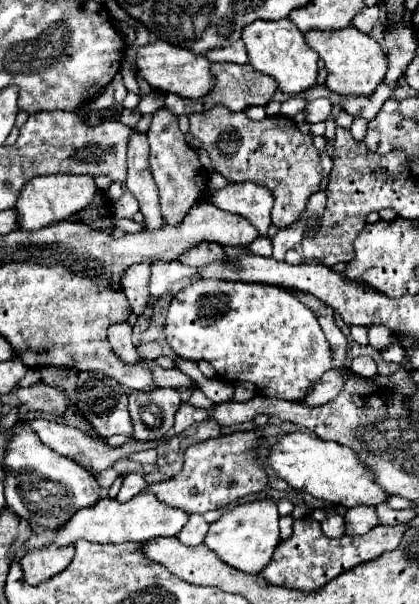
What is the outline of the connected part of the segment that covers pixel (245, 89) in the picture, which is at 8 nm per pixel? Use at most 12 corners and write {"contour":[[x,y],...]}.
{"contour":[[212,64],[216,86],[198,100],[166,94],[178,114],[218,104],[240,112],[268,104],[278,82],[248,64]]}

